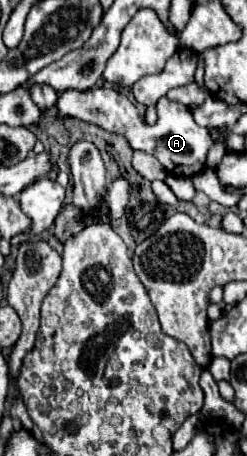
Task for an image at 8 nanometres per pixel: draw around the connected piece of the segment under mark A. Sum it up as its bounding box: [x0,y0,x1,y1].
[55,86,213,176]

